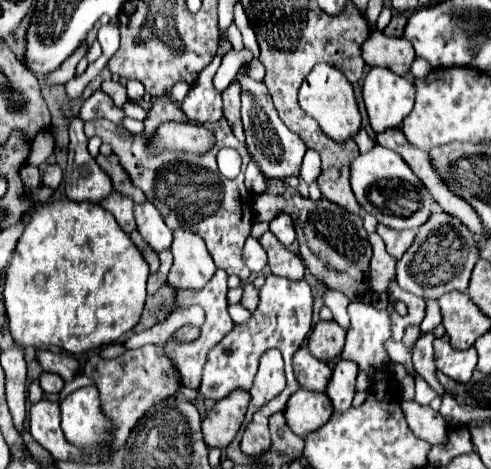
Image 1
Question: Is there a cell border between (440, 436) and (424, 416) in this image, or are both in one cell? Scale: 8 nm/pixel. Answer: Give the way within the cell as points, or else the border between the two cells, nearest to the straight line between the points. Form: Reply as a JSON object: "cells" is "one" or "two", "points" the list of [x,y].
{"cells":"one","points":[[430,426]]}

